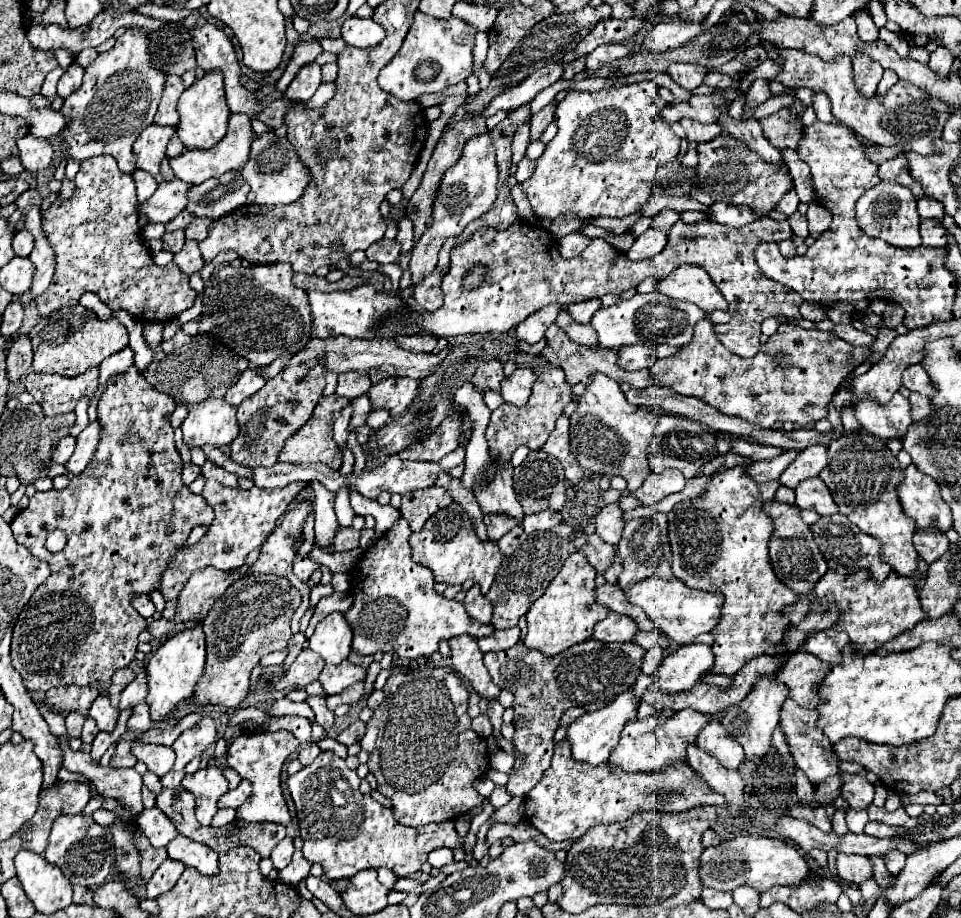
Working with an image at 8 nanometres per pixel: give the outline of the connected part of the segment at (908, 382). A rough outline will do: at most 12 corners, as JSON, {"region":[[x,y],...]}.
{"region":[[920,363],[902,373],[902,385],[932,397],[934,387]]}

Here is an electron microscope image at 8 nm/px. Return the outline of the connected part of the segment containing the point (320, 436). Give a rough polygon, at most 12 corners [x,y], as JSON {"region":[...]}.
{"region":[[320,399],[300,435],[280,451],[284,463],[322,461],[338,471],[342,447],[332,415],[350,399]]}

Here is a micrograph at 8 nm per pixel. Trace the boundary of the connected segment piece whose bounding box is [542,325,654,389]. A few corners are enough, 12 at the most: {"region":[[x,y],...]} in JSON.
{"region":[[556,325],[542,351],[570,385],[592,383],[594,373],[644,389],[650,369],[626,371],[616,351],[576,345]]}

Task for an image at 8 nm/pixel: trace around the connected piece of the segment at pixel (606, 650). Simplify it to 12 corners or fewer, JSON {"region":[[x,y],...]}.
{"region":[[522,643],[484,653],[514,695],[506,789],[528,795],[554,753],[560,715],[606,707],[636,683],[636,643],[572,645],[554,657]]}

